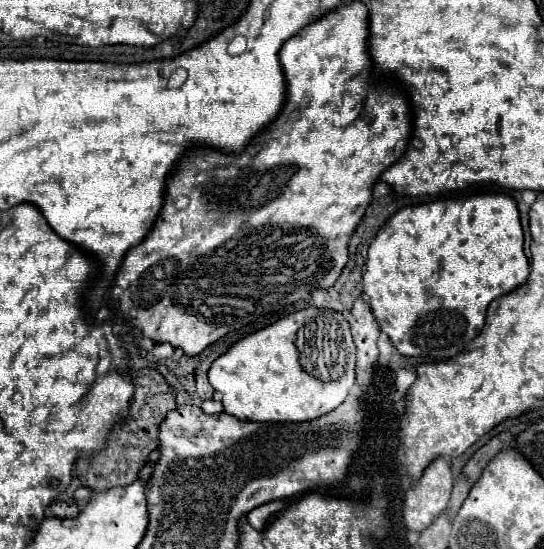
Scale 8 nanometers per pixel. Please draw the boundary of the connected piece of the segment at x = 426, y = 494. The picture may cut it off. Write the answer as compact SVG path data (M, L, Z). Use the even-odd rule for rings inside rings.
M434 459L424 471L422 479L406 491L406 503L402 509L406 527L414 531L424 531L430 527L448 507L452 485L454 479L450 471L450 459Z

